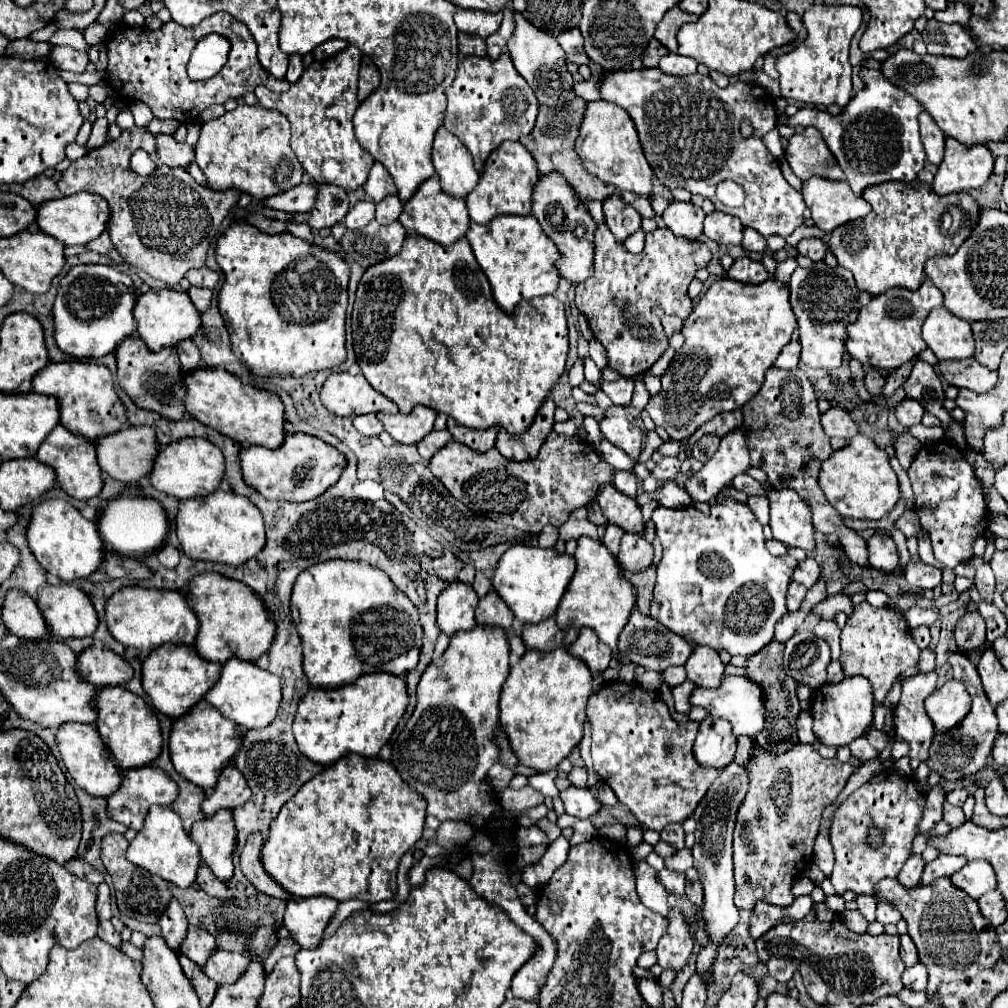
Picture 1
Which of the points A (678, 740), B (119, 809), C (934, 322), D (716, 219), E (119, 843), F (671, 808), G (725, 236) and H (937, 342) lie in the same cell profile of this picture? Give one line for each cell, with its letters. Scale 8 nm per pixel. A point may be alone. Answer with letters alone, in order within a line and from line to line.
A F
B
C H
D G
E

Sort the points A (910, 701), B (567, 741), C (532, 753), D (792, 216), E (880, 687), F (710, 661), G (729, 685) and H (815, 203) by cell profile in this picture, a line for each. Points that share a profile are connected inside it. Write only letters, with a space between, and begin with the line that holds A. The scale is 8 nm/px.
A
B C
D
E
F
G
H

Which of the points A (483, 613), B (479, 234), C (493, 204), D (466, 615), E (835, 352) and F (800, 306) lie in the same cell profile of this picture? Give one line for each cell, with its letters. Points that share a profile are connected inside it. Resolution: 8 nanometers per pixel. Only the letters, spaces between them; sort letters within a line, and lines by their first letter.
A
B
C
D
E F

